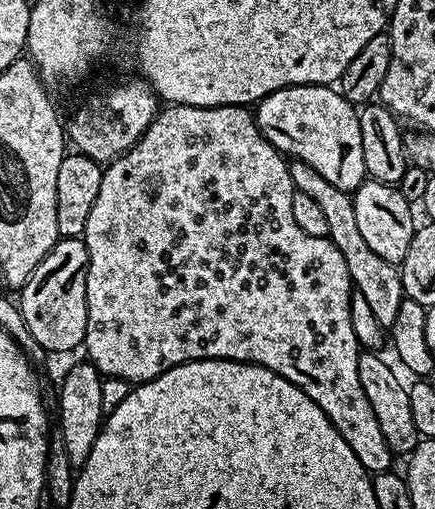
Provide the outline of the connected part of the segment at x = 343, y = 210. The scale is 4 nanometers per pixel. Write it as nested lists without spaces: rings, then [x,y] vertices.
[[[292,160],[290,167],[291,178],[296,190],[310,195],[321,206],[321,211],[329,222],[327,236],[337,247],[337,251],[341,251],[341,255],[345,259],[345,267],[349,267],[354,292],[361,294],[362,298],[369,303],[370,310],[373,311],[374,318],[378,323],[384,327],[391,326],[393,319],[397,319],[397,307],[401,307],[405,296],[403,278],[396,266],[381,259],[381,255],[373,255],[369,243],[365,243],[361,231],[357,231],[357,215],[353,215],[352,194],[333,187],[333,183],[329,183],[329,179],[321,179],[321,175],[317,175],[317,171],[313,171],[313,167],[309,167],[309,163]]]

